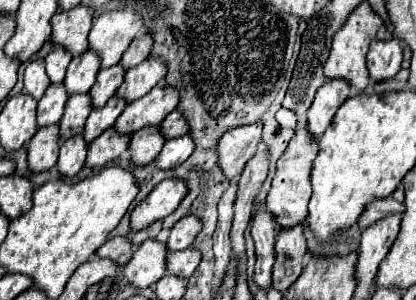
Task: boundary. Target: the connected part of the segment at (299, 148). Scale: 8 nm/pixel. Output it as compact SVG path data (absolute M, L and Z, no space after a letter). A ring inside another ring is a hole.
M301 124L297 128L295 136L291 138L287 150L283 152L283 156L277 162L277 174L273 178L273 184L271 184L271 190L269 190L269 196L267 196L267 210L277 218L277 224L283 226L283 228L295 226L295 224L303 222L305 216L307 216L307 202L311 198L309 174L311 174L311 168L313 168L313 162L315 162L317 154L319 154L317 140L309 132L307 124Z

